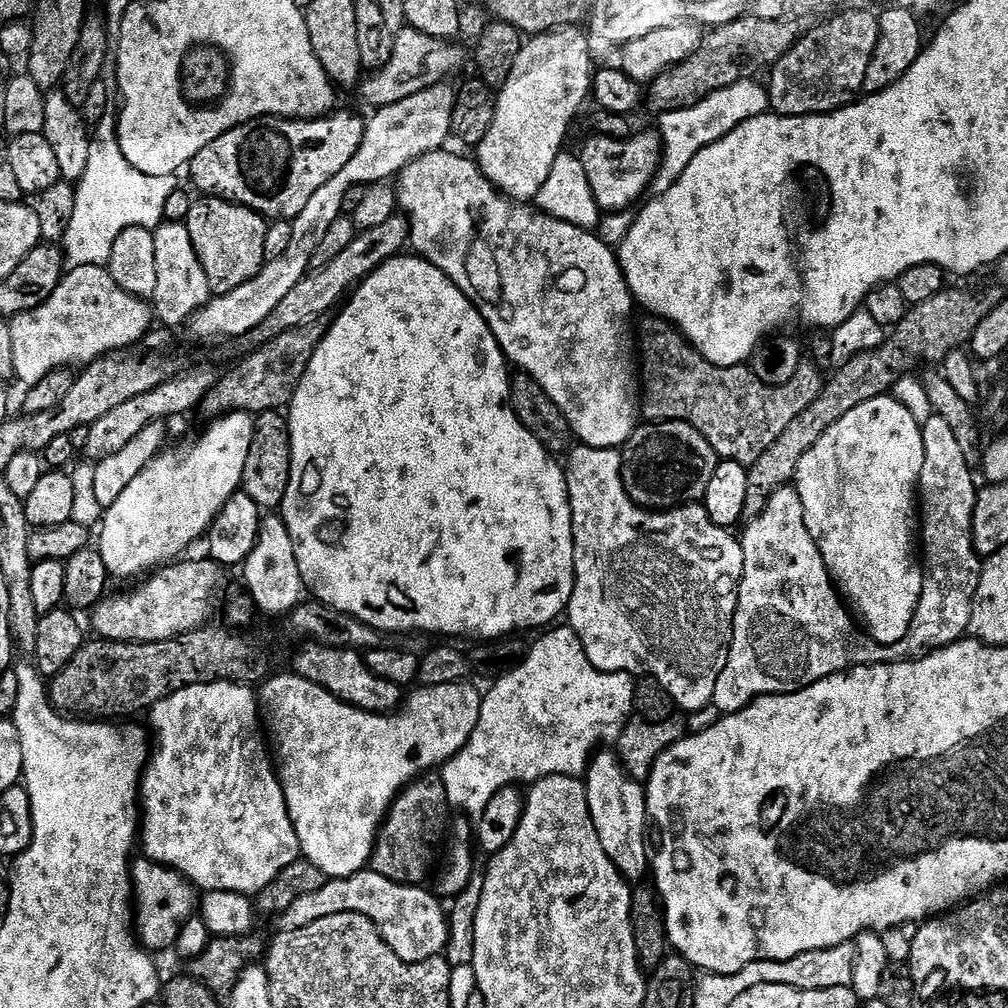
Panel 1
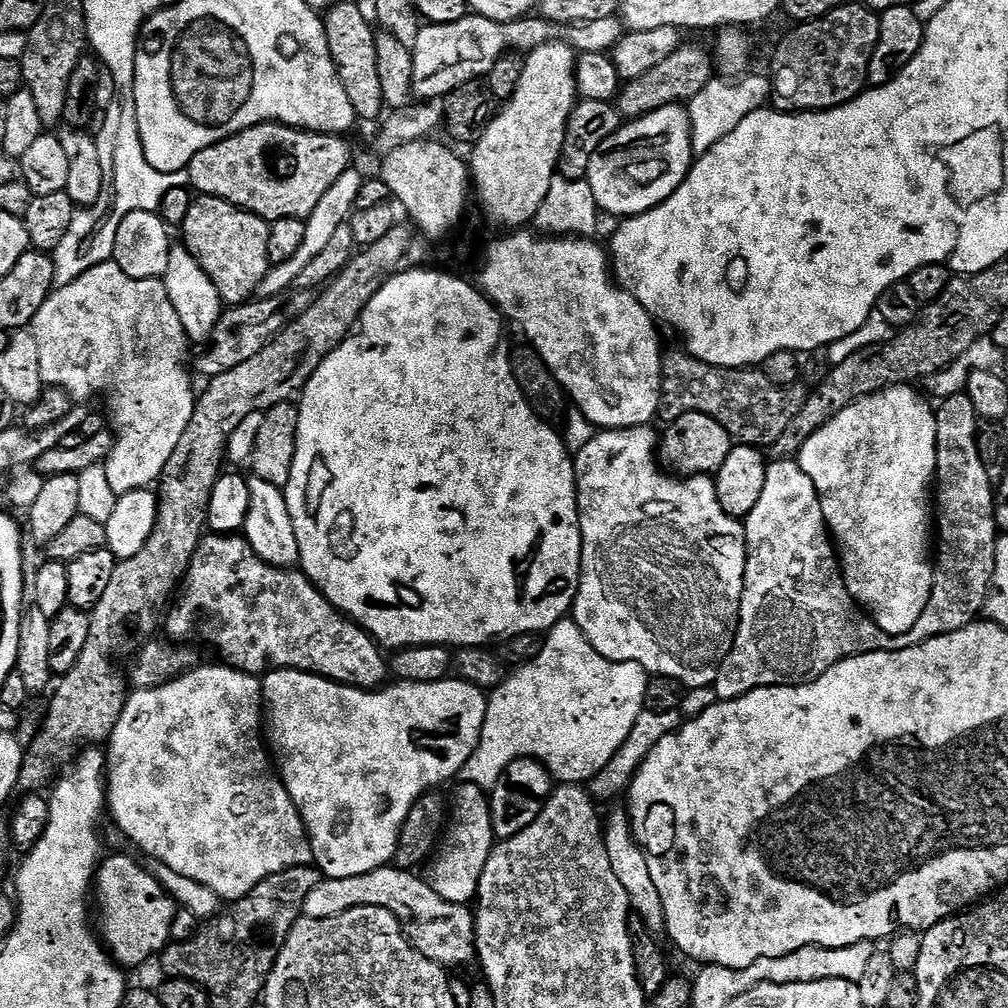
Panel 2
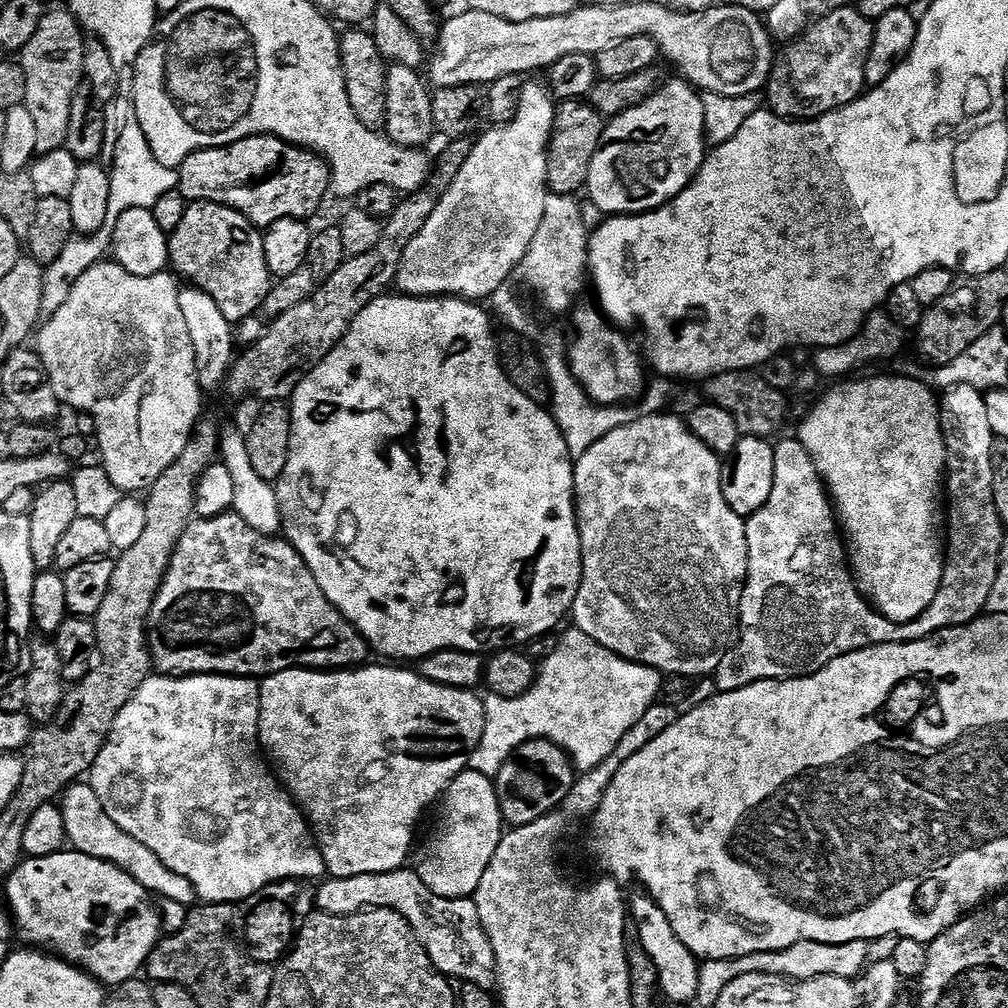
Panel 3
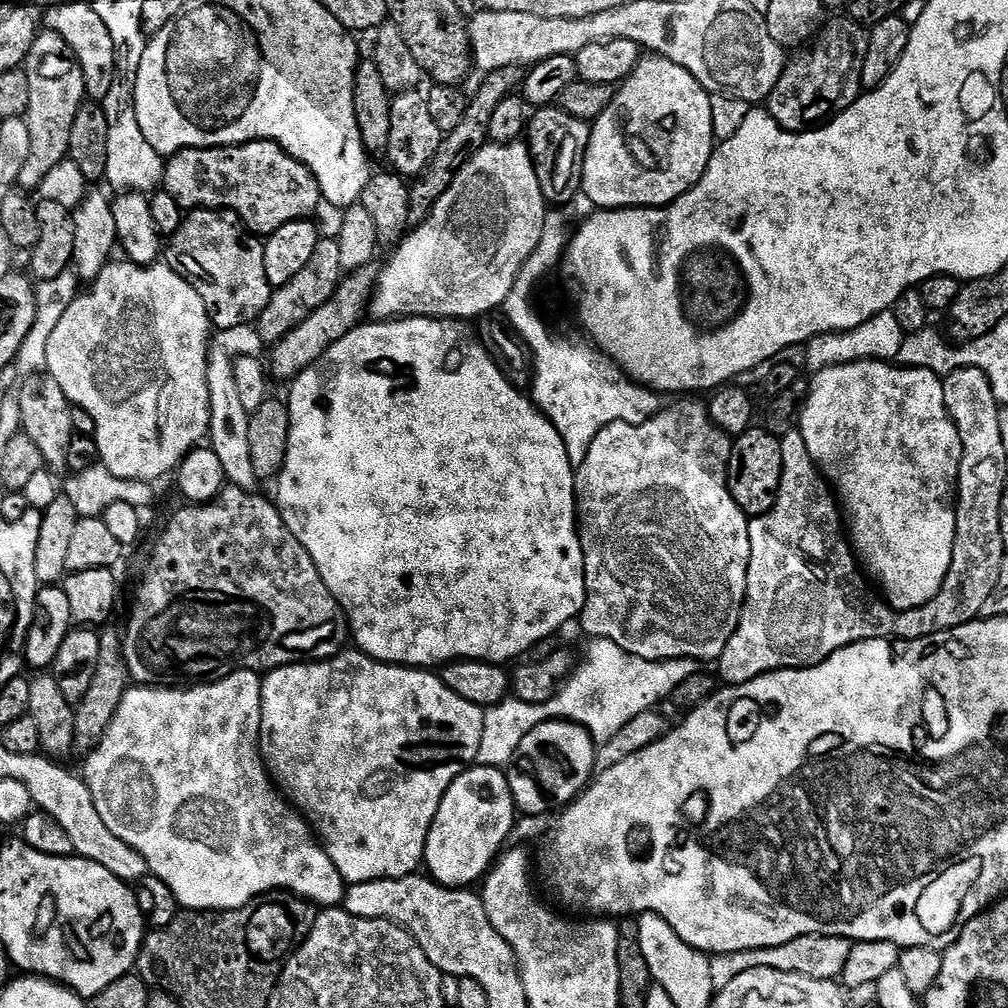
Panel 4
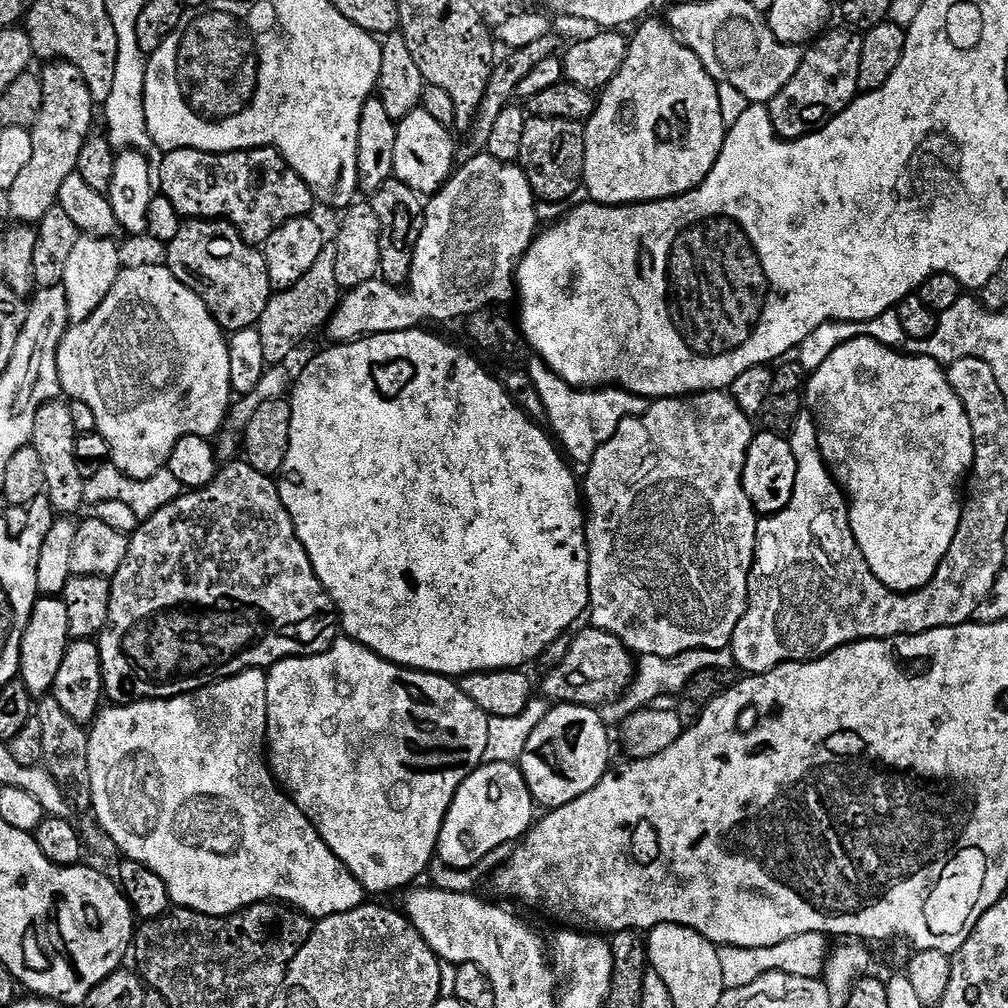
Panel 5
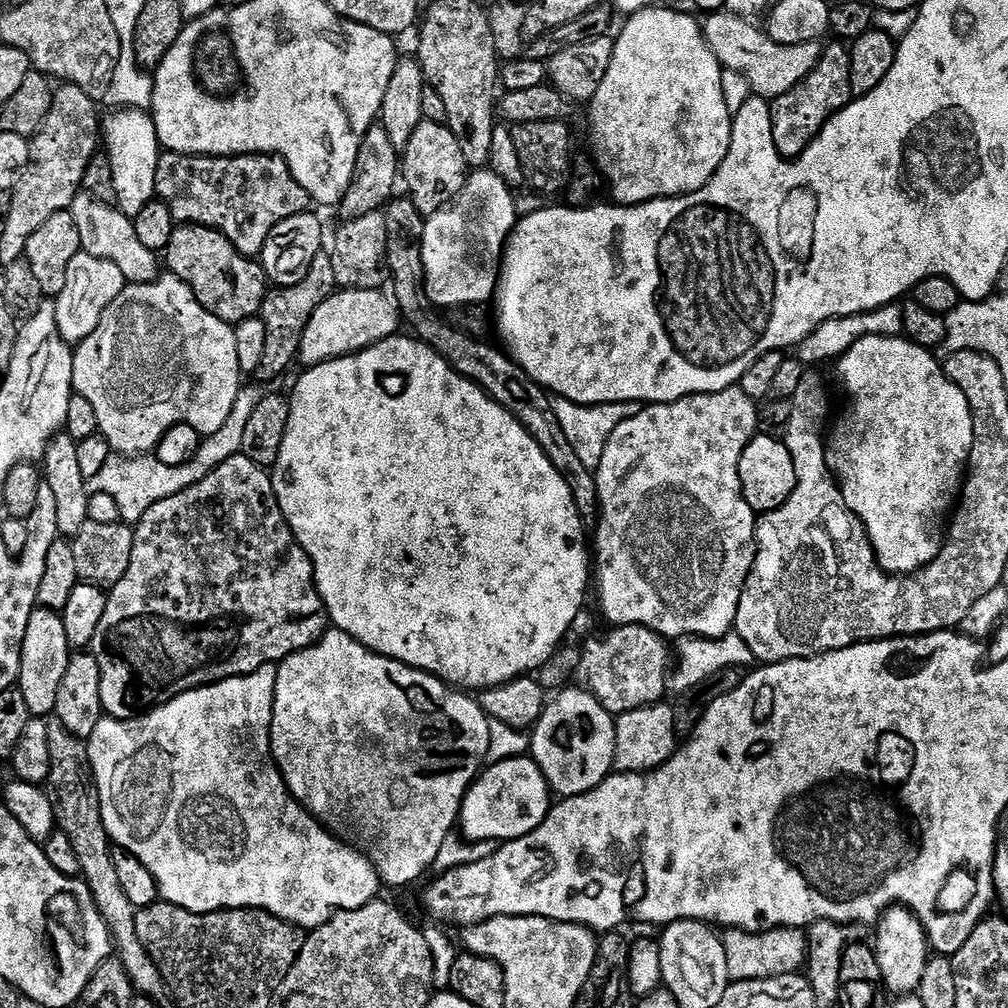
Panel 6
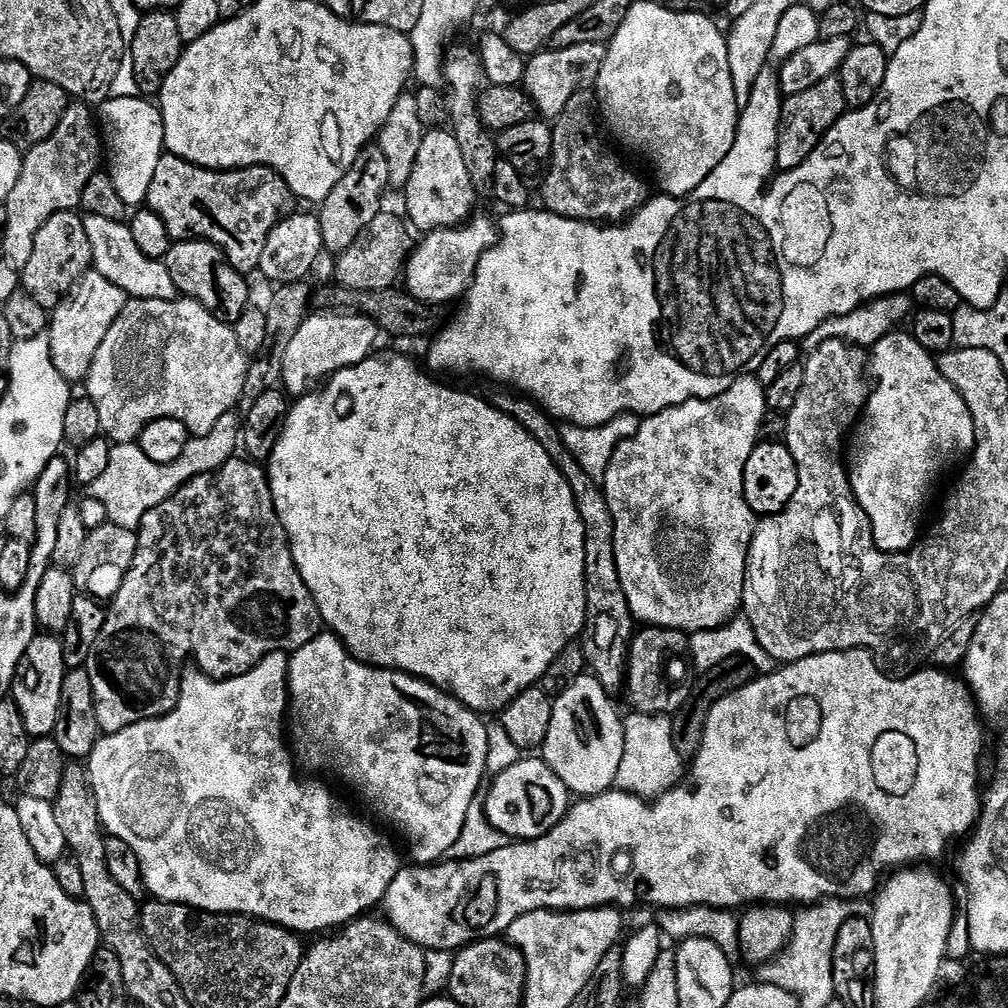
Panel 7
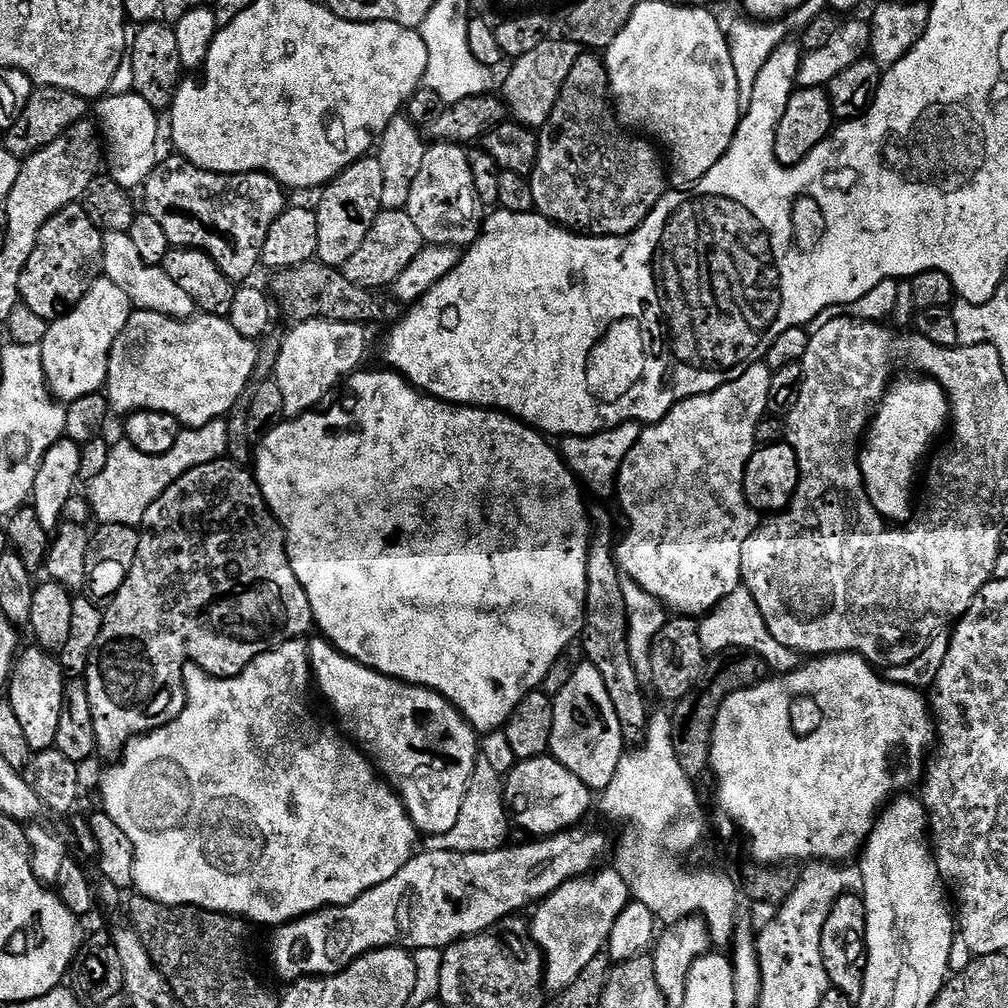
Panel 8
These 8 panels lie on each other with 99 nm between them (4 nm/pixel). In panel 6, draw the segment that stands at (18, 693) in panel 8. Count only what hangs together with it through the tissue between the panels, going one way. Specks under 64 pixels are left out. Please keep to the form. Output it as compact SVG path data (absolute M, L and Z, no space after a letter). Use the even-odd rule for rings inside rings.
M39 606L32 609L30 622L26 622L26 638L20 655L20 679L18 687L26 698L32 718L48 718L56 711L58 686L66 675L70 649L66 642L66 626L61 613Z

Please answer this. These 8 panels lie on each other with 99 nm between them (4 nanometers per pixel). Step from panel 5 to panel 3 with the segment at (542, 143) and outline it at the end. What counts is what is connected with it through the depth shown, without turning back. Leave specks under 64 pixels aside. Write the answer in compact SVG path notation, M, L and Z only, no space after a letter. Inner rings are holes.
M566 100L557 103L554 130L548 143L548 191L551 195L575 197L576 191L579 188L581 191L587 185L590 162L594 158L595 151L598 150L605 125L605 117L599 116L592 108L591 103L584 100Z

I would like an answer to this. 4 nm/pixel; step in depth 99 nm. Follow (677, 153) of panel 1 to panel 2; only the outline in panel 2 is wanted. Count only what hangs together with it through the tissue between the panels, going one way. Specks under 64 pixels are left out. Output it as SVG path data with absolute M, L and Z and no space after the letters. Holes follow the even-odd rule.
M745 75L735 82L724 78L714 78L692 100L686 109L692 125L692 151L696 154L709 152L715 144L722 142L746 114L754 114L759 108L765 107L772 99L772 82L767 75Z

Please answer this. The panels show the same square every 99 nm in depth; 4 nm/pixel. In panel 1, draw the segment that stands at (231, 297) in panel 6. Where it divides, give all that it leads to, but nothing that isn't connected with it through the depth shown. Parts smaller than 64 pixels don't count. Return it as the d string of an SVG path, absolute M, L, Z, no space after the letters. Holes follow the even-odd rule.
M201 195L193 199L186 223L190 230L190 242L194 242L194 250L208 279L209 289L216 296L238 290L242 282L250 282L250 278L264 269L269 221L259 212L233 204L230 200Z

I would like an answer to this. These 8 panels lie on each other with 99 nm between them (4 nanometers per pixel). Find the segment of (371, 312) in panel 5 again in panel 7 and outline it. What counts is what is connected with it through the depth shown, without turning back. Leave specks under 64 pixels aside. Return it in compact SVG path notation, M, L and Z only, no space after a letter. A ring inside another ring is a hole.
M476 214L459 228L439 228L437 232L429 232L422 239L421 244L415 247L413 254L405 267L404 283L407 291L415 297L431 306L438 304L448 304L451 300L459 301L467 293L468 287L472 284L472 279L476 277L478 262L492 249L498 239L498 224L495 219L488 216ZM356 312L329 313L309 315L286 348L281 385L289 397L307 395L313 389L314 381L330 378L342 369L357 365L368 359L375 349L373 346L380 337L380 329L373 320Z

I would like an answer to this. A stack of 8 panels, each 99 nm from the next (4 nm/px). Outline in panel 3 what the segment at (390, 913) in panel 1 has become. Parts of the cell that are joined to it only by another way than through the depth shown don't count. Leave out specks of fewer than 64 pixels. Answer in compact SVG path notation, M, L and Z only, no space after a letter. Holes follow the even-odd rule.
M409 870L383 872L382 874L358 874L354 878L342 878L341 880L335 878L325 879L323 883L319 885L321 888L317 887L315 889L315 907L321 912L334 914L335 916L349 916L355 912L362 912L374 908L389 908L390 910L394 910L398 914L402 914L402 918L406 918L406 922L410 922L414 934L422 942L426 954L432 960L432 964L438 971L443 972L444 975L449 978L455 978L455 976L457 976L457 981L480 984L486 989L491 989L498 980L496 974L496 955L490 946L490 938L478 918L478 906L476 905L475 899L465 898L463 900L451 900L450 898L442 898L438 894L431 892L428 887L425 886L419 871L408 871Z

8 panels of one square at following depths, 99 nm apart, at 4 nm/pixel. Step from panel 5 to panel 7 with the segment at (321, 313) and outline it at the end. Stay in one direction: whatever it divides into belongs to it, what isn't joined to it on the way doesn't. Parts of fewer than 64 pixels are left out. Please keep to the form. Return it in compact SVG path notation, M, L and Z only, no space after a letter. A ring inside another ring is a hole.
M299 280L293 284L281 284L275 289L272 301L266 304L266 342L262 342L262 350L249 363L246 382L244 383L244 395L237 404L237 413L244 417L250 414L256 397L266 394L266 390L277 387L283 378L283 358L286 348L298 333L305 319L310 315L308 299L312 296L312 288L308 282Z

